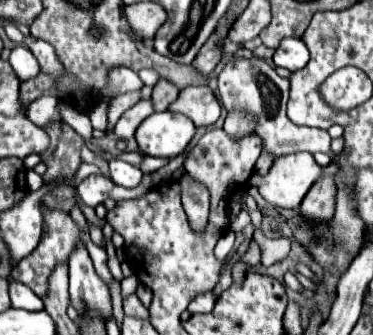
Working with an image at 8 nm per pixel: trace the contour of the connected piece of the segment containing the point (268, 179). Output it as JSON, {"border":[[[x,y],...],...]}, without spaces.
{"border":[[[294,153],[294,155],[284,155],[284,157],[278,157],[274,161],[274,165],[270,167],[270,171],[266,175],[258,175],[254,173],[250,179],[248,179],[248,185],[256,187],[258,193],[266,199],[266,203],[270,203],[272,207],[282,207],[282,209],[298,209],[304,195],[308,193],[308,189],[314,185],[314,181],[322,175],[322,173],[337,173],[339,165],[332,163],[327,167],[320,167],[314,157],[310,153]]]}

